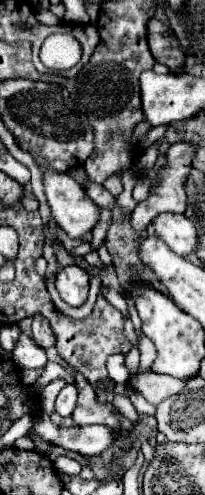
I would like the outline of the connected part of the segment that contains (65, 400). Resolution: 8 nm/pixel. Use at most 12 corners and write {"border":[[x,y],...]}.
{"border":[[66,384],[56,398],[56,412],[66,418],[76,406],[76,386]]}

